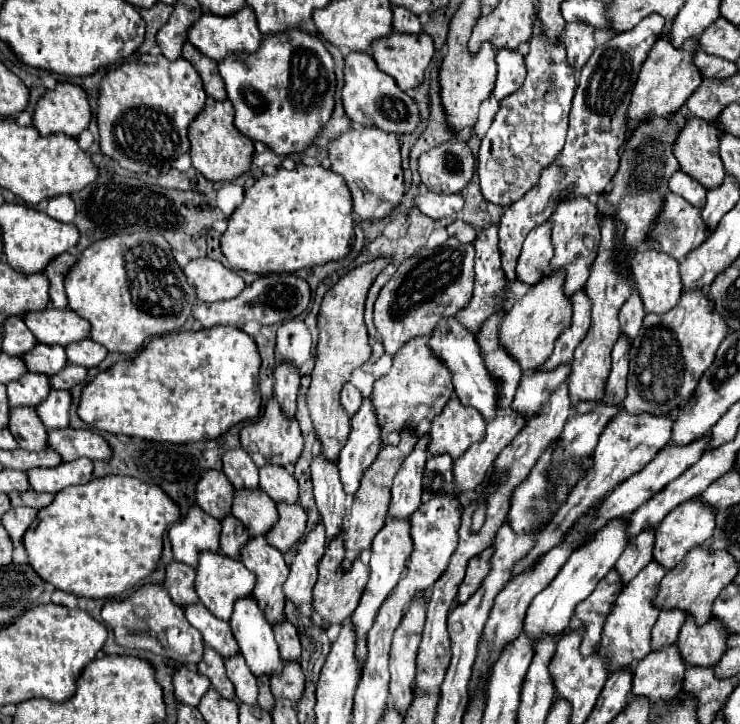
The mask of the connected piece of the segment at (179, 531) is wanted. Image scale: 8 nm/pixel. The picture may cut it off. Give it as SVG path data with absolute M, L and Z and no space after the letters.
M191 505L181 523L169 529L169 541L177 561L187 565L197 565L199 551L219 549L221 523L207 515L199 505Z

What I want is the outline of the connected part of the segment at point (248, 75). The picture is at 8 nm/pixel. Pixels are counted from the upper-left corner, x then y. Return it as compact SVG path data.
M301 29L263 35L257 53L229 53L219 61L219 75L235 109L235 127L249 139L265 143L277 155L303 151L331 119L333 59L317 35Z

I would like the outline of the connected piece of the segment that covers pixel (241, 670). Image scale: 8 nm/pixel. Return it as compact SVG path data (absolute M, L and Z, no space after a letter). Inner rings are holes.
M241 653L227 657L225 669L227 669L227 677L235 685L235 695L239 697L239 701L247 705L255 705L257 703L257 681L251 669L247 667L245 659L241 657Z

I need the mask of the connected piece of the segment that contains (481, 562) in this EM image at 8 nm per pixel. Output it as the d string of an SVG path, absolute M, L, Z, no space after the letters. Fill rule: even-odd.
M487 547L483 553L479 553L477 557L473 557L467 565L467 575L459 587L459 593L457 593L457 603L465 603L481 585L481 581L487 577L489 573L489 561L491 561L491 555L493 555L493 549Z

